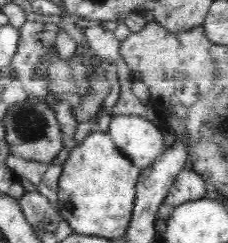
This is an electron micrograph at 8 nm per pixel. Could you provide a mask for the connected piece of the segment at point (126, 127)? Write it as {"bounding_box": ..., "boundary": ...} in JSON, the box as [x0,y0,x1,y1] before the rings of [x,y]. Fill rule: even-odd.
{"bounding_box":[108,116,166,169],"boundary":[[[112,116],[108,134],[118,151],[140,169],[156,161],[166,148],[162,131],[141,116]]]}

